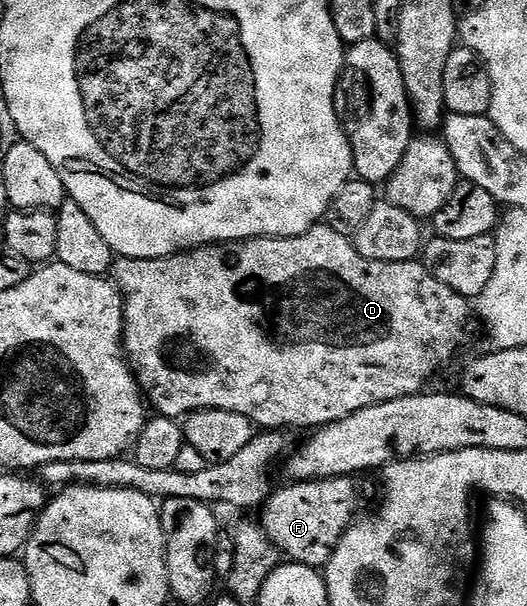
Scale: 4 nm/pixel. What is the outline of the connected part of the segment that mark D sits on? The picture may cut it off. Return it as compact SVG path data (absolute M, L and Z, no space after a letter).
M317 224L296 238L248 238L241 242L201 246L167 258L119 258L113 266L113 278L125 303L123 348L153 410L155 405L154 413L183 420L199 410L228 410L250 418L256 427L267 432L279 432L284 428L292 431L322 428L330 422L345 420L345 416L353 416L353 412L361 412L361 408L420 393L426 387L423 385L454 356L455 350L462 348L471 318L473 322L472 303L445 288L422 261L370 262L357 252L352 239L341 236L341 232L333 232L326 224Z

